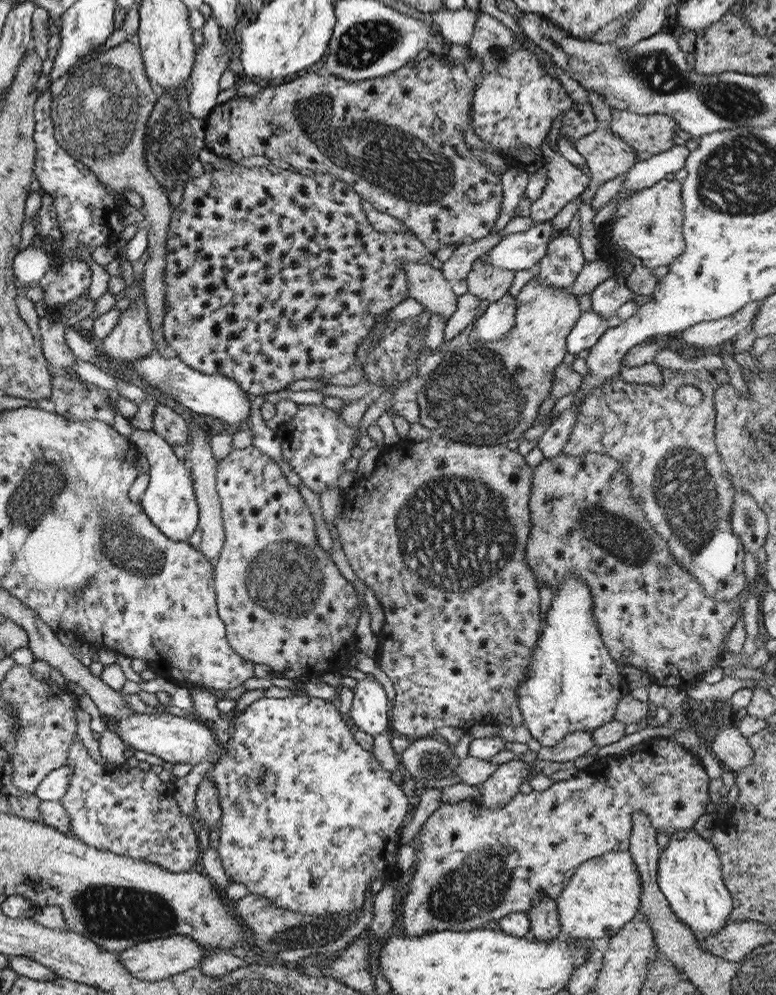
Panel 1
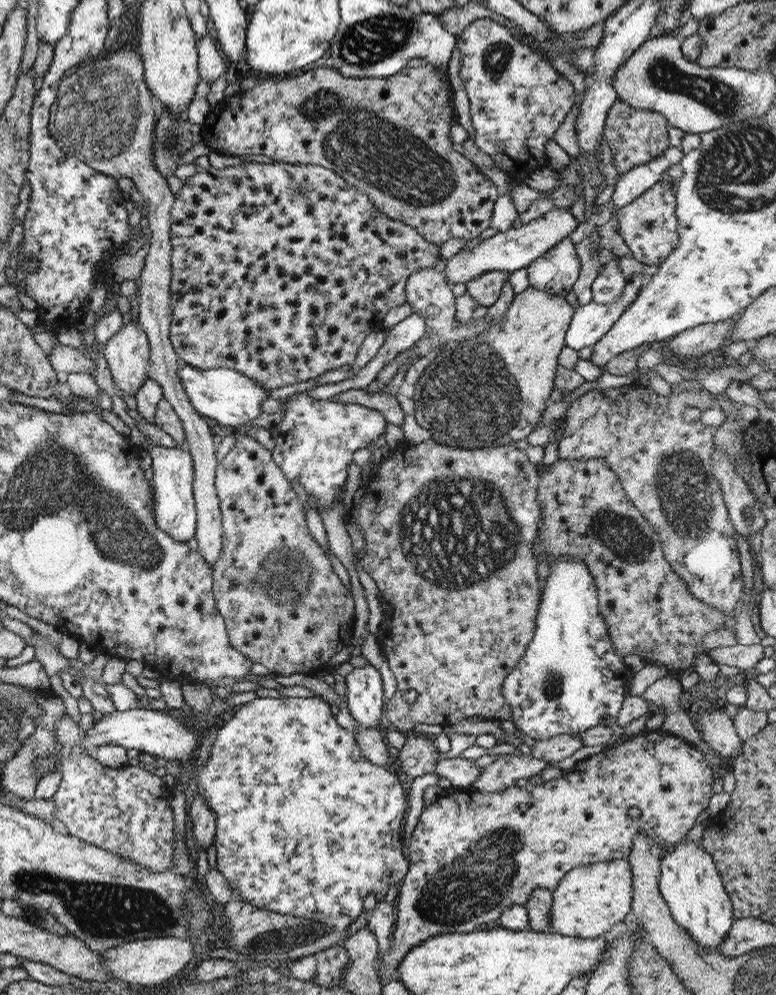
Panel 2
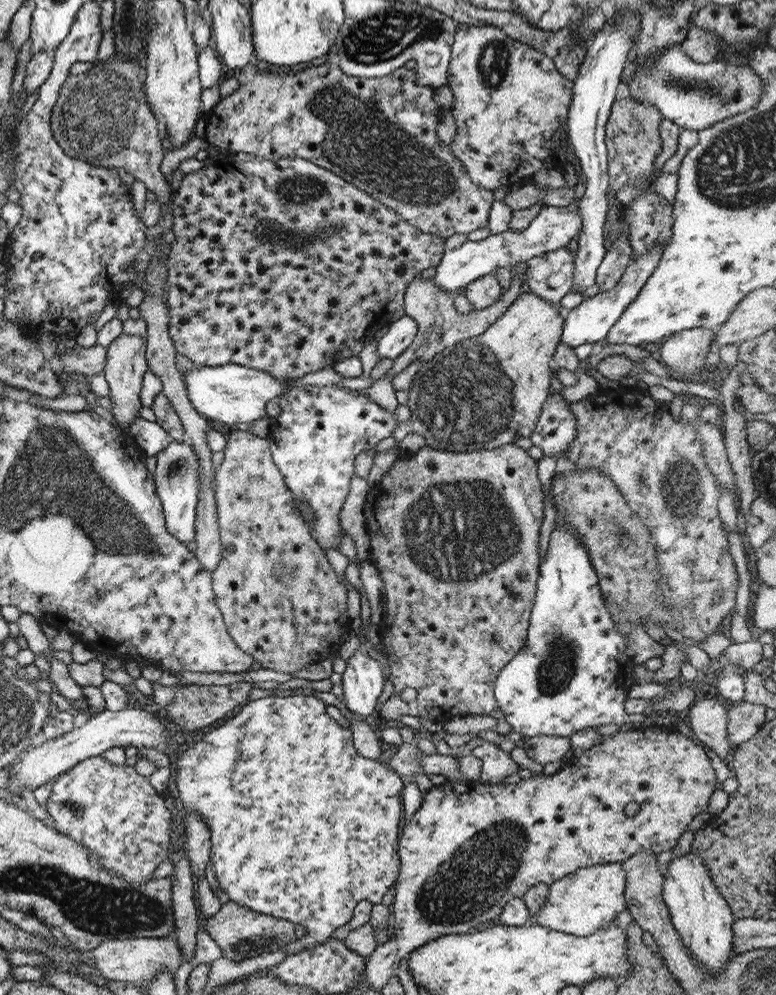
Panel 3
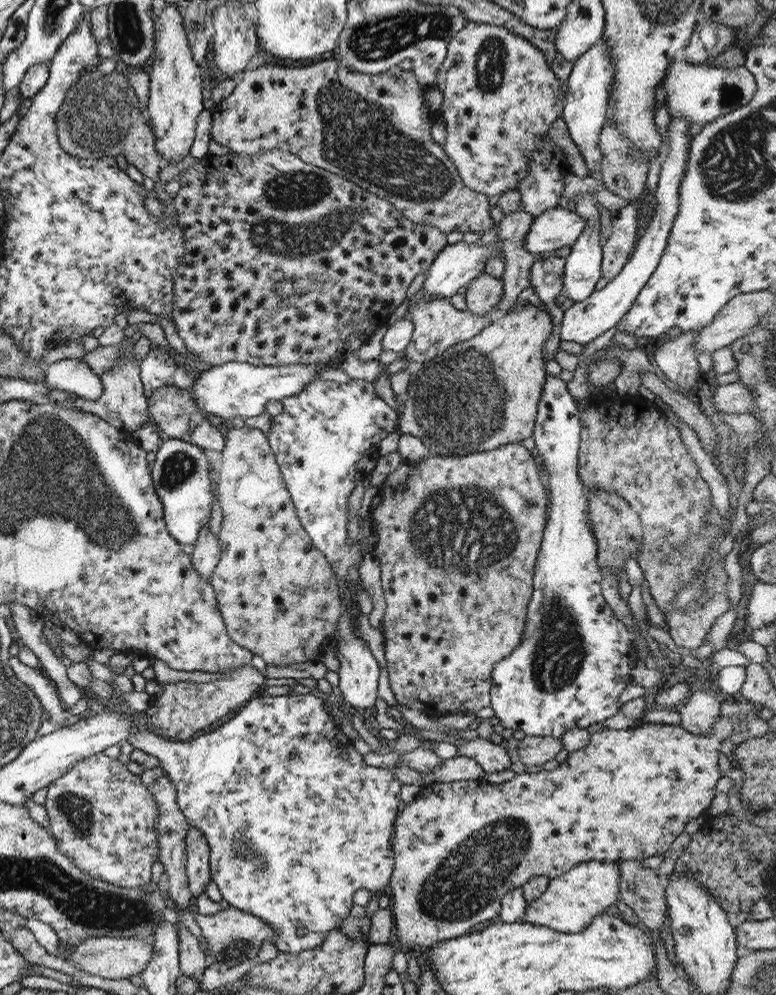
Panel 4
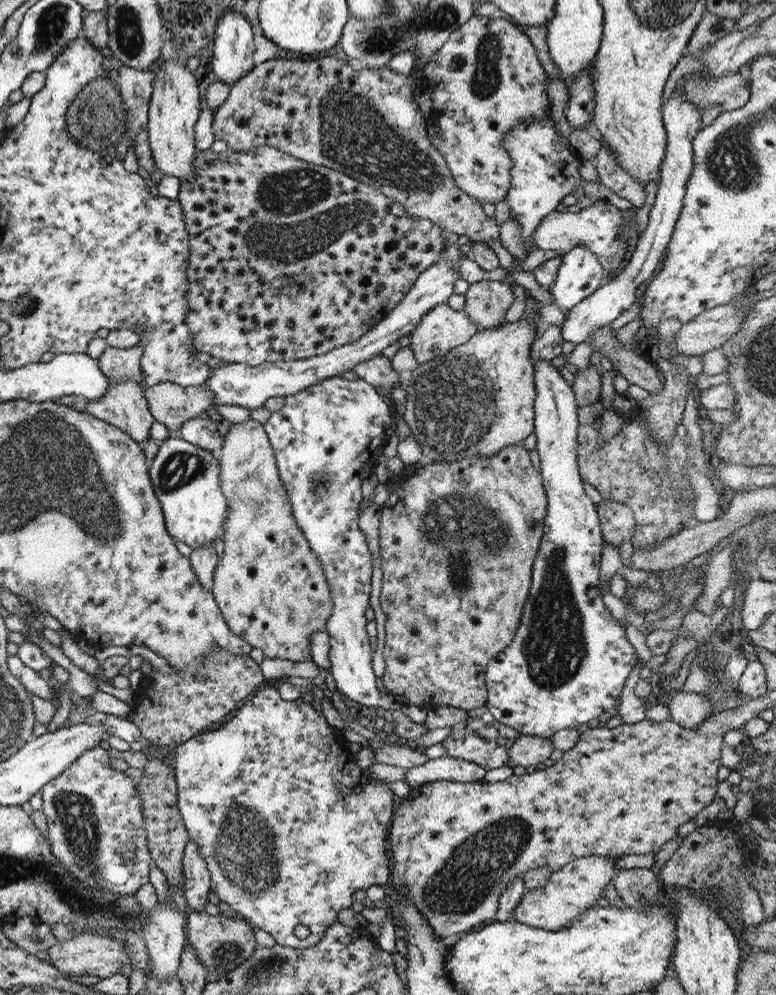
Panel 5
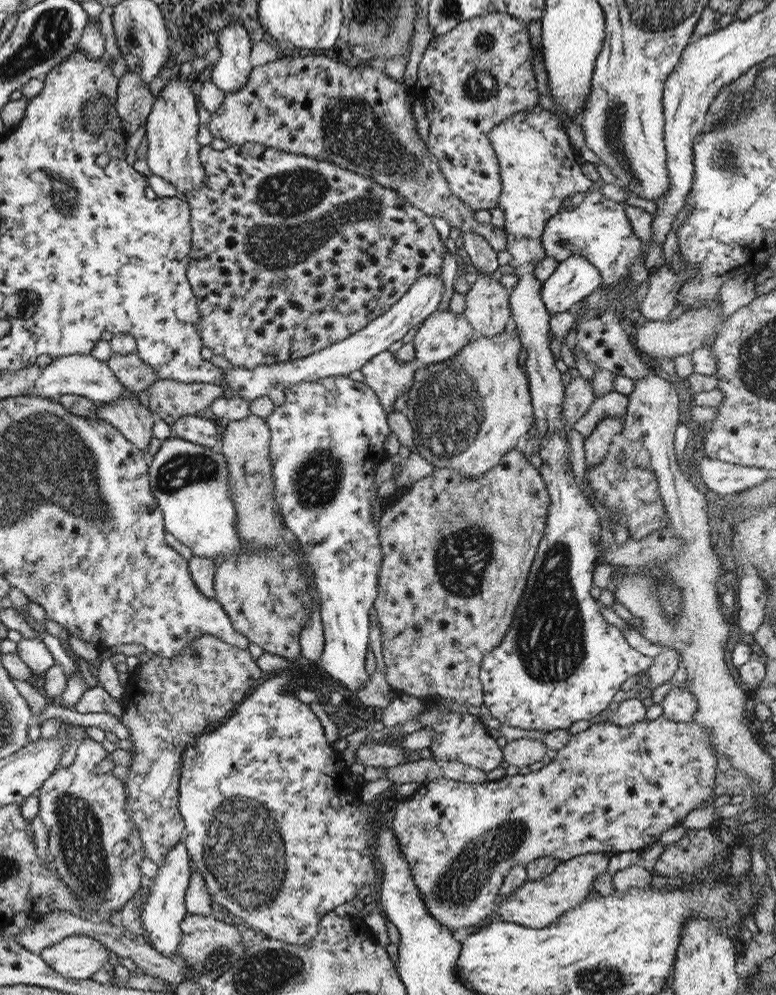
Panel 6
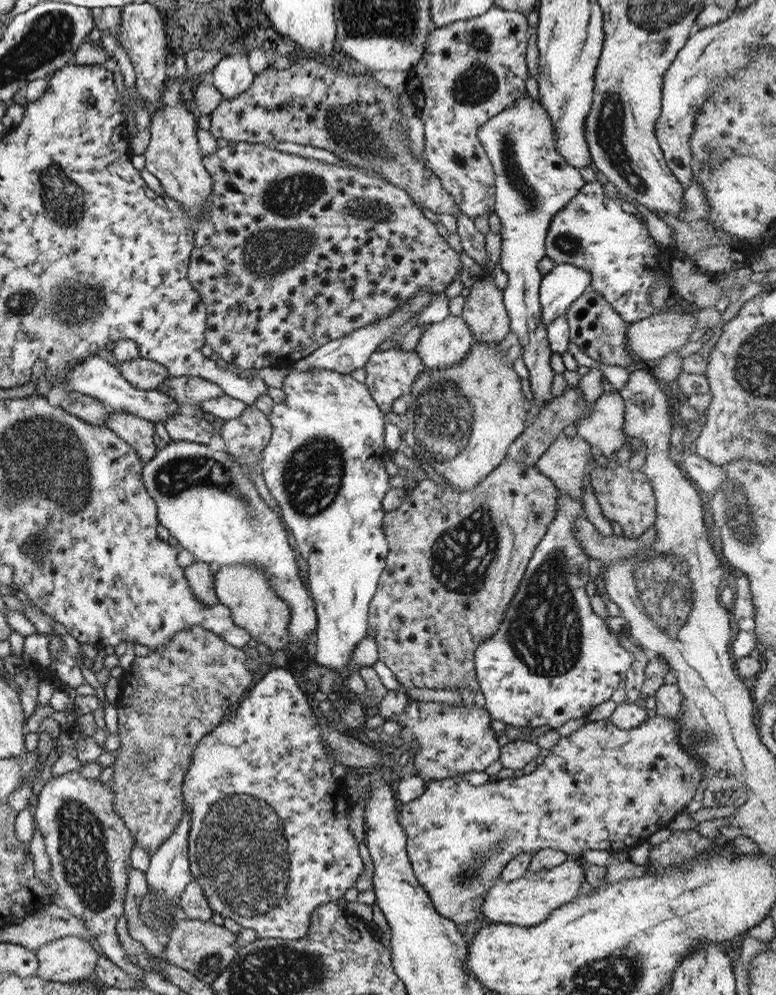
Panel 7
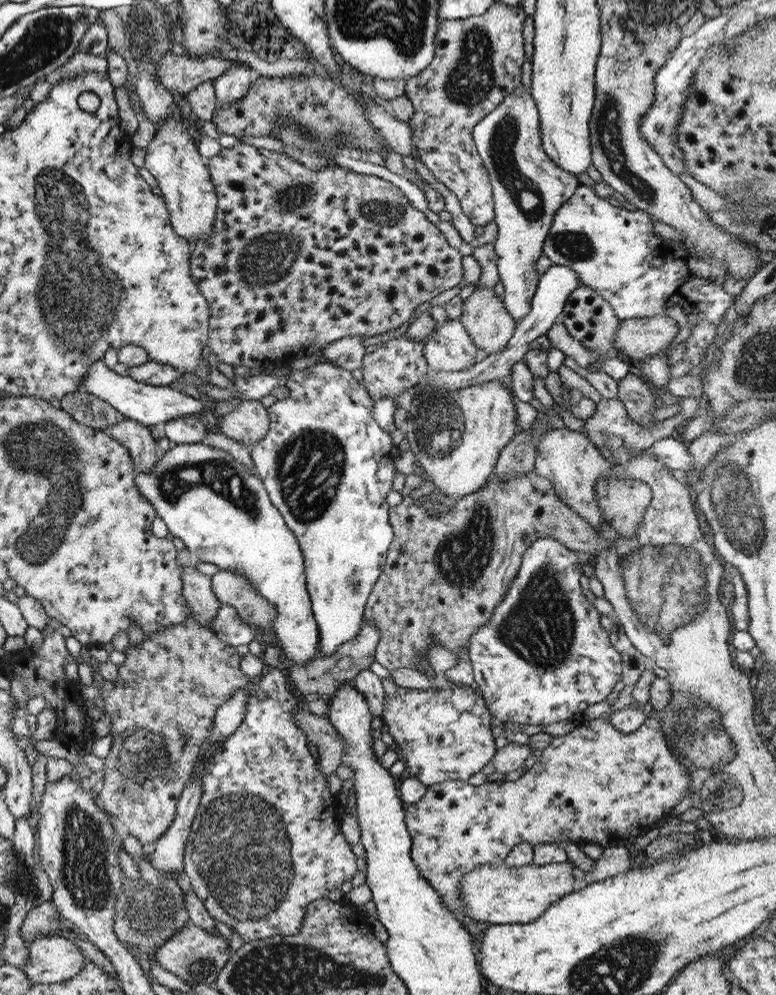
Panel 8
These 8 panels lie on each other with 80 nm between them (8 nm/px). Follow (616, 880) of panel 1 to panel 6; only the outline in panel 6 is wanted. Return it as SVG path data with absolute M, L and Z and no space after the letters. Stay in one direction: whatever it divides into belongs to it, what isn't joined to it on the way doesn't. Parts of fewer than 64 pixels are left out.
M589 852L560 862L549 875L537 881L525 880L508 896L498 896L494 914L497 913L503 922L514 922L535 929L545 928L589 897L587 894L592 889L593 881L607 870L609 858L610 854L607 853Z

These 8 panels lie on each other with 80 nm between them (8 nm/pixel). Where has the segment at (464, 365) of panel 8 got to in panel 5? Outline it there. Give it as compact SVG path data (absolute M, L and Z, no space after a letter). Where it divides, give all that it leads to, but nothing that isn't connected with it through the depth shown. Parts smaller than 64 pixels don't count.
M445 304L424 312L409 333L409 348L418 363L443 356L452 348L467 342L478 331L476 324L463 312Z

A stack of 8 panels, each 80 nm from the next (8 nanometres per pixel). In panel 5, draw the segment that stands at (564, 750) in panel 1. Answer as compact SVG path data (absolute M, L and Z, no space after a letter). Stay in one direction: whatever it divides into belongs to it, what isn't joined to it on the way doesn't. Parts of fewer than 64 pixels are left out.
M521 735L507 745L508 760L519 766L535 766L547 760L553 749L549 739Z

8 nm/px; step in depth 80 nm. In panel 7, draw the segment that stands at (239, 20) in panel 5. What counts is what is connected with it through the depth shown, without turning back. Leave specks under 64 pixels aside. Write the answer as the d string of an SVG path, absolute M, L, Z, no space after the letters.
M237 37L232 42L237 52L226 54L211 70L207 83L221 93L223 99L230 99L241 94L253 80L255 73L248 65L248 58L243 46L243 40Z

